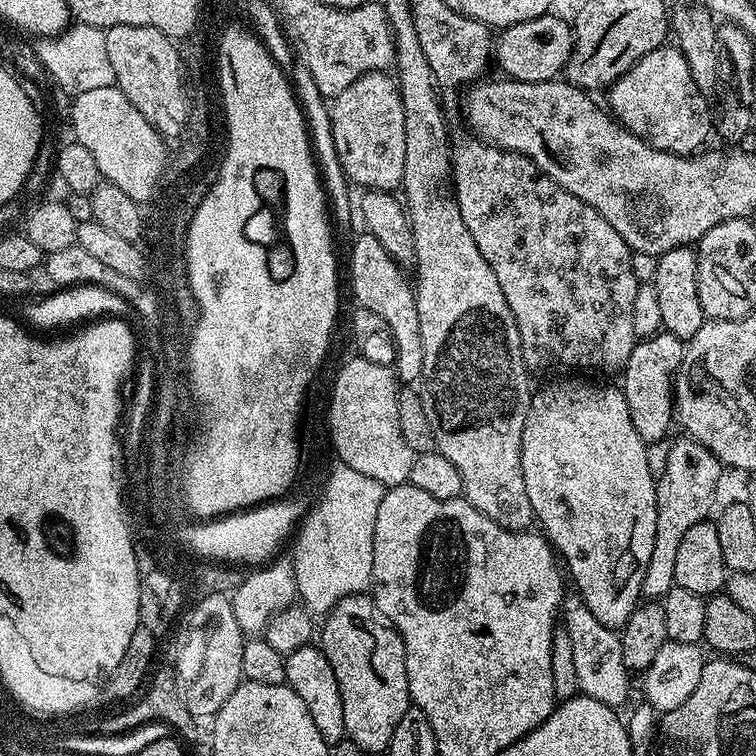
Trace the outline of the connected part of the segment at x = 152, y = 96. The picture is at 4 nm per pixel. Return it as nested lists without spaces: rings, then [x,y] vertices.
[[[114,26],[105,31],[107,55],[110,58],[111,68],[114,69],[114,78],[116,79],[115,87],[120,88],[122,94],[126,94],[126,98],[130,98],[130,102],[134,102],[134,106],[138,106],[138,110],[144,115],[146,122],[150,122],[155,126],[157,132],[166,131],[173,133],[177,131],[177,128],[180,128],[178,122],[183,121],[184,102],[183,100],[180,100],[181,94],[180,91],[178,91],[180,74],[177,72],[176,53],[172,51],[171,44],[169,44],[169,41],[166,40],[165,37],[166,34],[162,34],[160,30],[154,30],[150,26]]]

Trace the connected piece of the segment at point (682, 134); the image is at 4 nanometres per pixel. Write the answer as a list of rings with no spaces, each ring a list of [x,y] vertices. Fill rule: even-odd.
[[[675,46],[650,50],[610,85],[606,95],[611,115],[635,136],[663,152],[679,156],[699,153],[707,145],[708,131],[714,128],[714,116],[708,113],[709,97],[698,90],[686,58]]]

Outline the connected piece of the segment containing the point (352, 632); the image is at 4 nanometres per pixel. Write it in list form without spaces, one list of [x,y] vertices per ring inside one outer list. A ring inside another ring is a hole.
[[[371,595],[347,596],[332,607],[329,615],[323,617],[324,629],[318,632],[318,647],[324,651],[338,678],[338,690],[342,693],[342,715],[346,717],[345,737],[358,748],[365,748],[370,754],[383,753],[394,734],[394,726],[410,706],[404,643],[392,623],[380,614]]]

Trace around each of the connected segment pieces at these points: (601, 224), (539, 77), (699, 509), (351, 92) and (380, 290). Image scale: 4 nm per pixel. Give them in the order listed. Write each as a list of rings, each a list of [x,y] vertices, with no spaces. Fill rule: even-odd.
[[[467,135],[452,144],[450,180],[453,185],[456,183],[454,199],[466,230],[470,230],[478,250],[482,250],[482,258],[490,262],[490,270],[494,270],[502,294],[506,294],[520,331],[524,365],[529,373],[548,372],[551,368],[581,368],[584,374],[619,373],[638,342],[630,318],[638,287],[632,269],[632,249],[598,210],[558,186],[533,160]]]
[[[545,14],[538,18],[530,18],[530,22],[518,22],[514,26],[503,29],[494,40],[494,64],[501,68],[505,77],[522,82],[546,82],[555,80],[567,69],[568,59],[572,53],[574,28],[560,16]]]
[[[681,435],[681,440],[671,441],[666,454],[666,466],[656,482],[656,509],[658,510],[658,530],[654,530],[654,550],[650,563],[646,565],[646,578],[642,578],[641,593],[648,598],[662,598],[676,583],[674,561],[678,546],[686,530],[698,522],[709,519],[708,511],[716,500],[716,487],[720,484],[722,465],[718,457],[702,442],[691,436]]]
[[[387,71],[371,72],[370,74],[362,74],[362,78],[358,78],[358,82],[350,82],[350,86],[346,86],[346,90],[342,90],[342,94],[334,97],[330,104],[330,113],[332,119],[332,130],[334,138],[334,149],[337,150],[338,162],[353,185],[361,184],[361,189],[375,190],[378,192],[395,193],[397,189],[403,185],[402,166],[406,159],[406,118],[402,118],[402,98],[400,97],[400,86],[395,79]]]
[[[361,234],[352,244],[352,292],[356,295],[356,304],[366,310],[374,310],[390,326],[390,334],[394,334],[396,343],[396,362],[394,371],[405,385],[412,386],[424,375],[424,347],[422,346],[422,326],[418,322],[418,306],[416,305],[416,294],[413,285],[404,277],[405,269],[386,254],[382,248],[382,242],[378,238]]]

